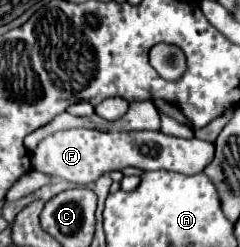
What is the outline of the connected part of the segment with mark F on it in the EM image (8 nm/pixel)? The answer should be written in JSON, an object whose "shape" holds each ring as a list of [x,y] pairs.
{"shape":[[[66,129],[58,131],[32,151],[34,171],[46,173],[50,177],[60,177],[76,185],[88,185],[110,171],[120,171],[124,167],[138,167],[142,171],[176,171],[182,175],[196,175],[204,171],[214,159],[214,145],[200,139],[180,139],[170,137],[160,131],[124,131],[106,133],[96,129]]]}

